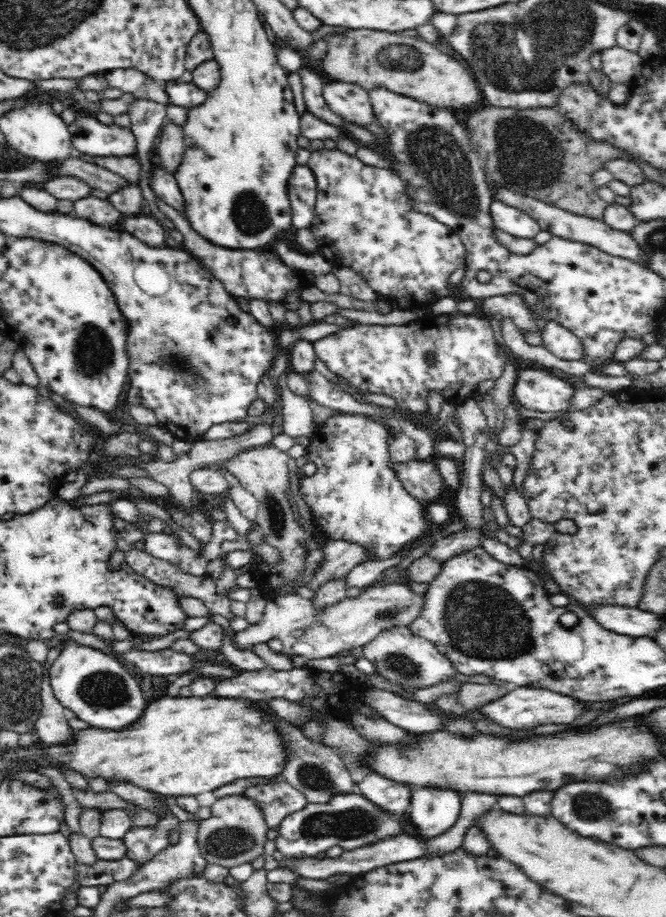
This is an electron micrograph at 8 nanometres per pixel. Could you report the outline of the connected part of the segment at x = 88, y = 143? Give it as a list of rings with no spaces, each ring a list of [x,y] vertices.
[[[83,115],[68,125],[73,147],[92,157],[130,156],[137,152],[133,132],[115,125],[100,123],[93,115]]]

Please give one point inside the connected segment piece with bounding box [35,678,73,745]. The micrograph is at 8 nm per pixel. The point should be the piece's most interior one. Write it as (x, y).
(52, 726)

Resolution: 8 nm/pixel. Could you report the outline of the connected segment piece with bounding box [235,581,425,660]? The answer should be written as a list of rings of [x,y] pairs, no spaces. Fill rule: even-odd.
[[[405,581],[387,586],[374,584],[362,589],[357,598],[346,597],[322,609],[317,615],[314,613],[314,603],[296,593],[268,596],[262,621],[237,632],[236,644],[250,650],[258,642],[267,643],[277,638],[283,644],[282,651],[288,655],[303,656],[306,660],[333,657],[342,651],[361,649],[383,630],[411,627],[425,607],[424,595],[425,592],[414,592],[409,582]]]

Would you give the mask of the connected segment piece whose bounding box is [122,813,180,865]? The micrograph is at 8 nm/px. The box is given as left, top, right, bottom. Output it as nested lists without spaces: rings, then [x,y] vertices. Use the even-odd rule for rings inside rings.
[[[170,813],[165,817],[160,817],[155,827],[133,827],[122,838],[126,846],[126,858],[139,865],[150,862],[156,854],[165,850],[170,842],[170,830],[178,829],[180,821]]]

